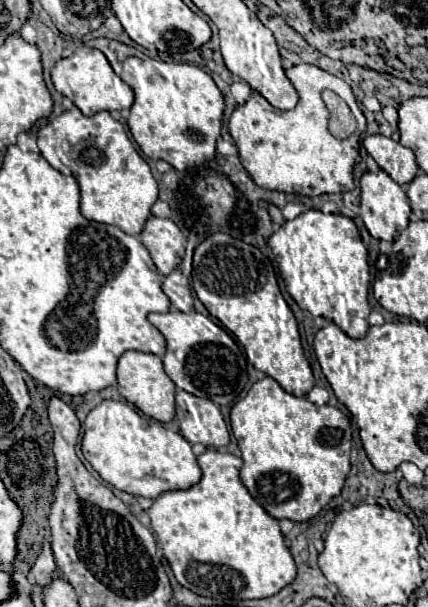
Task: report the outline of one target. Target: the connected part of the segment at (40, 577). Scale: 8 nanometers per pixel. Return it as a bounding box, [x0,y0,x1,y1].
[32,541,56,587]

